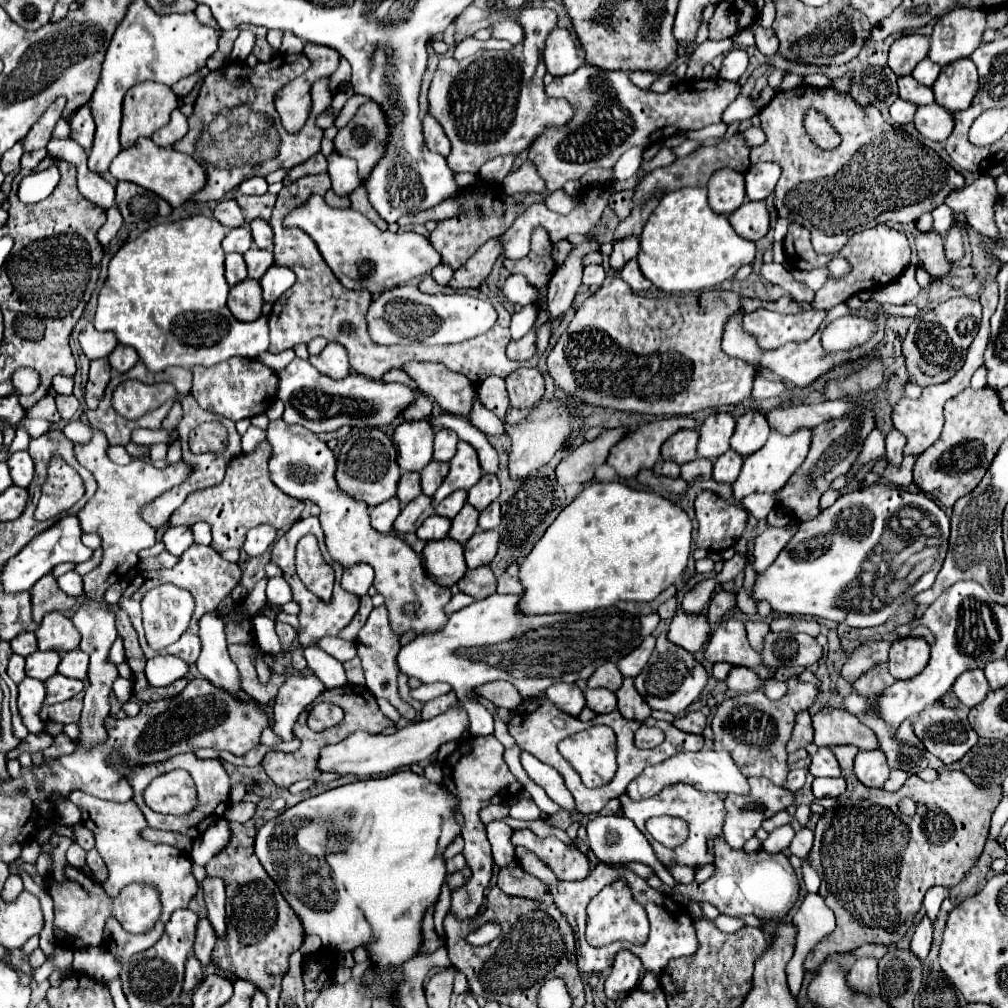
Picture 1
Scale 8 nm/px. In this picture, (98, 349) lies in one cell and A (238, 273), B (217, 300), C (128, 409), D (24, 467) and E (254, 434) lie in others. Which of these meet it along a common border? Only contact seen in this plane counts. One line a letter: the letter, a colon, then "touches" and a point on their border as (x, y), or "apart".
A: apart
B: touches (106, 331)
C: apart
D: apart
E: apart

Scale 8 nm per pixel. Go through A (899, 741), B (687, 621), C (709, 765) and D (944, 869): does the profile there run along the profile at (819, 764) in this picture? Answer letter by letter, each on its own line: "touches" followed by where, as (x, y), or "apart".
A: apart
B: apart
C: apart
D: touches (836, 759)

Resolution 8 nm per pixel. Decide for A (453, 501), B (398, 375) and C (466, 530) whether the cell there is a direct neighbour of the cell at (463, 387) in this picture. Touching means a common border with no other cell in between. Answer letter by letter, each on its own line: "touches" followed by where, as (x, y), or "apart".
A: apart
B: touches (409, 376)
C: apart

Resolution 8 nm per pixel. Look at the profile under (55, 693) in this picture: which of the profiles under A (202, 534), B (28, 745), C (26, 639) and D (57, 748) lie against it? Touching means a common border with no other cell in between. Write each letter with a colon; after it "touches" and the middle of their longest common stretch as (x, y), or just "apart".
A: apart
B: apart
C: apart
D: apart

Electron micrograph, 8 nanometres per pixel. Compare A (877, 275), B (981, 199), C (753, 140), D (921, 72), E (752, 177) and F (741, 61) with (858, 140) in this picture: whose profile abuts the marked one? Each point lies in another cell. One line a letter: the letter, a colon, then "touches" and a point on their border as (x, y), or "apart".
A: touches (860, 232)
B: touches (952, 192)
C: touches (765, 138)
D: apart
E: touches (771, 162)
F: apart

